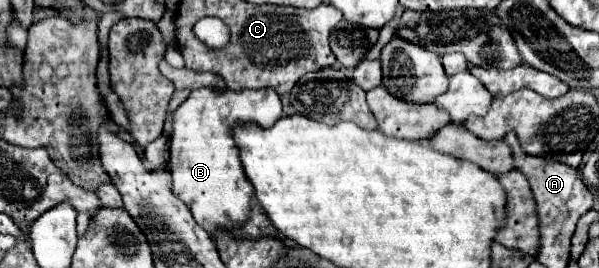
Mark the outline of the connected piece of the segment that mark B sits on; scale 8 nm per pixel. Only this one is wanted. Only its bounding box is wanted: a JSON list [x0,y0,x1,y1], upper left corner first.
[169,87,283,239]

